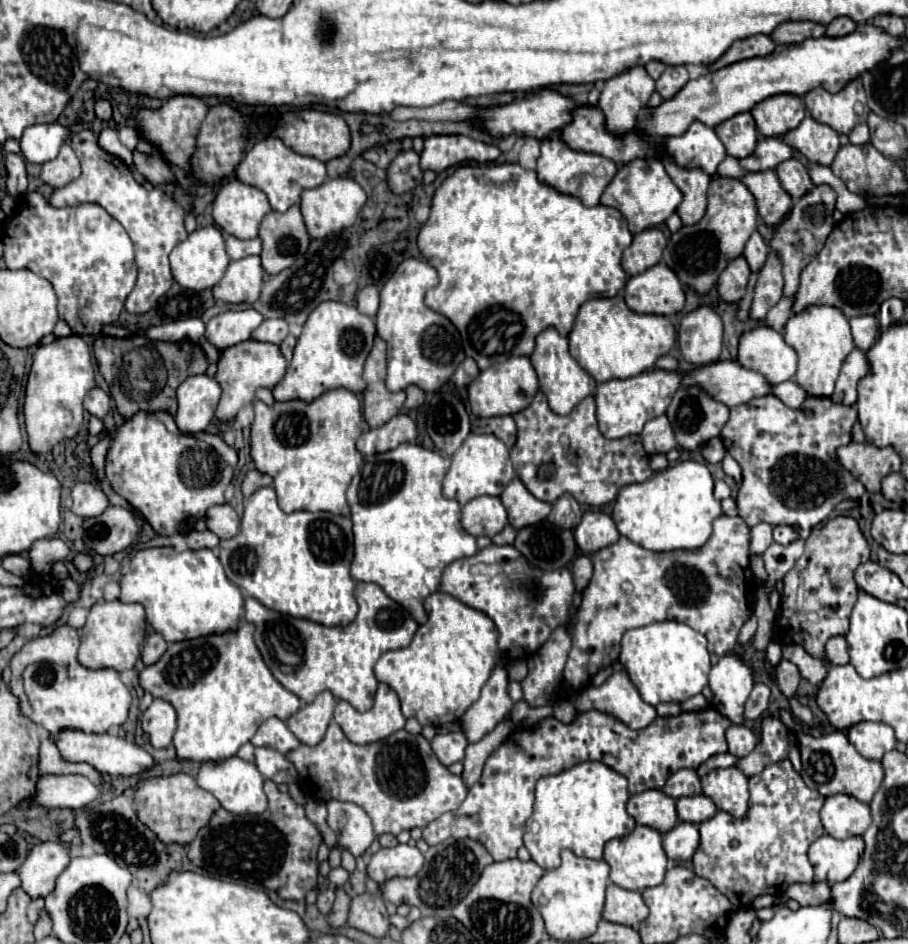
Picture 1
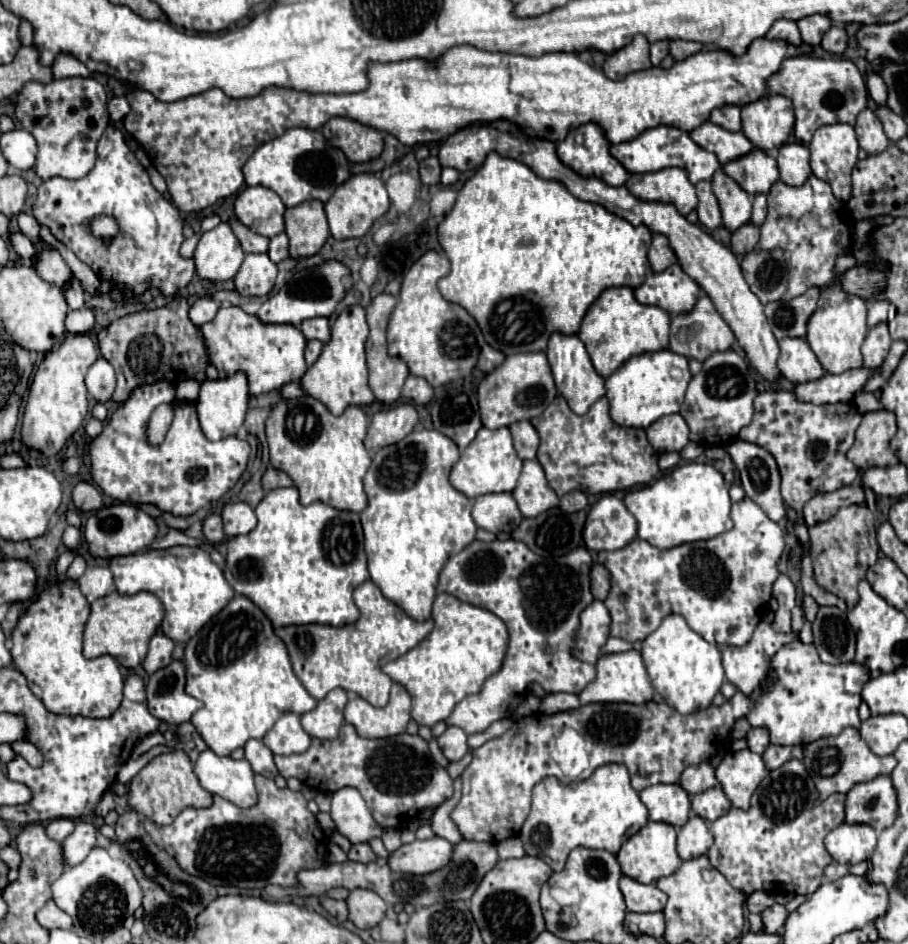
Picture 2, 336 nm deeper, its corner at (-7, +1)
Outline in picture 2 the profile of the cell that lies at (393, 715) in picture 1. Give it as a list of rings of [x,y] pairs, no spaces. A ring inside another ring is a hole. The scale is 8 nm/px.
[[[394,683],[386,707],[374,707],[366,699],[352,697],[344,709],[344,719],[356,727],[356,733],[366,739],[394,737],[406,731],[410,721],[410,695]]]

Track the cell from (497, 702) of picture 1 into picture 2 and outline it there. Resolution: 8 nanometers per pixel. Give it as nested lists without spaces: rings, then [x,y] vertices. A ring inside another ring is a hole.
[[[474,541],[468,547],[464,547],[460,553],[452,555],[444,569],[442,569],[442,593],[450,593],[458,597],[460,601],[484,607],[498,615],[510,633],[508,653],[504,659],[504,665],[498,673],[494,673],[486,683],[482,685],[480,693],[468,695],[464,701],[460,701],[454,709],[454,713],[446,719],[446,725],[462,727],[468,735],[486,731],[494,721],[504,719],[516,711],[520,701],[526,697],[526,687],[532,683],[540,683],[546,693],[580,693],[596,675],[594,665],[582,663],[572,655],[574,637],[580,627],[580,613],[594,601],[590,593],[590,567],[592,557],[588,549],[578,547],[570,551],[568,555],[556,557],[556,559],[544,559],[540,555],[534,555],[524,543],[520,541]]]

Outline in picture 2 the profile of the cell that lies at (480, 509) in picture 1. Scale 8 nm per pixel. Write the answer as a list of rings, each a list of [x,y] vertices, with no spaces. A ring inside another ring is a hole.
[[[488,493],[476,497],[472,507],[472,519],[478,527],[490,533],[510,533],[518,527],[522,515],[512,493]]]

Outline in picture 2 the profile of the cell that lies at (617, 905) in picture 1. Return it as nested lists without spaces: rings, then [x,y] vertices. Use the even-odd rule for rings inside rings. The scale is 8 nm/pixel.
[[[630,877],[620,879],[620,891],[626,899],[628,911],[634,913],[652,913],[662,911],[666,905],[666,893],[660,891],[656,885],[644,885]]]

